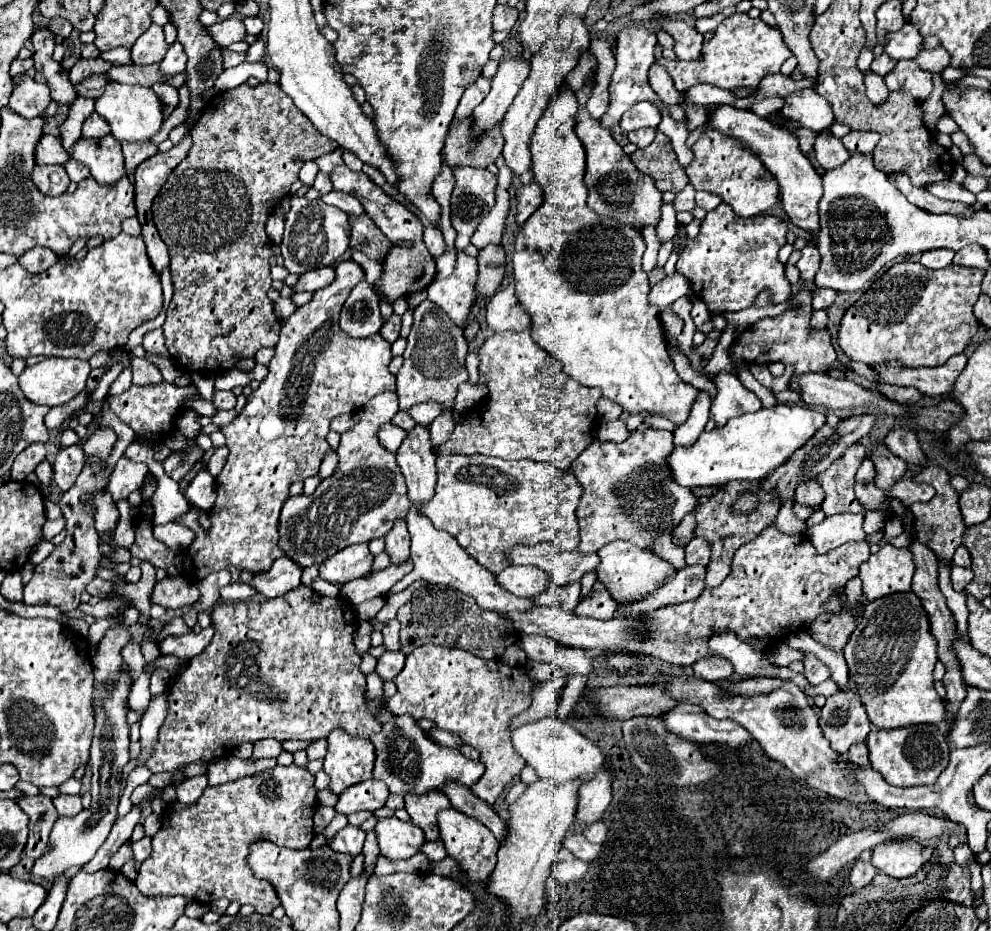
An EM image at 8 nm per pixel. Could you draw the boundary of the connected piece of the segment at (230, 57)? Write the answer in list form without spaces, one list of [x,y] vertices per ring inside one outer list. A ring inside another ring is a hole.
[[[222,48],[222,66],[224,68],[234,68],[238,64],[242,64],[246,58],[246,54],[236,54],[236,52],[230,52],[228,48]]]

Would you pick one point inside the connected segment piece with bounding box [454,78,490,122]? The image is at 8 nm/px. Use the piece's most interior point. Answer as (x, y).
(475, 93)

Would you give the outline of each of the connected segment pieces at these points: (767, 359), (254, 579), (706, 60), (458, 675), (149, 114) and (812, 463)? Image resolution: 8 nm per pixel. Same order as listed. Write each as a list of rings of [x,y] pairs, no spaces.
[[[800,290],[796,296],[792,296],[792,302],[800,302],[800,304],[802,304],[798,310],[788,310],[788,312],[784,312],[782,316],[776,316],[776,318],[764,318],[764,320],[760,320],[760,322],[756,322],[756,324],[752,324],[752,328],[746,328],[746,330],[744,330],[744,332],[734,340],[734,344],[730,346],[730,354],[732,354],[734,358],[740,358],[740,360],[748,362],[748,364],[754,364],[754,362],[756,362],[756,364],[770,364],[770,362],[776,362],[776,360],[780,360],[780,362],[784,362],[784,364],[794,364],[796,368],[794,368],[794,376],[792,376],[792,380],[794,380],[796,376],[800,376],[800,374],[806,374],[806,372],[828,372],[830,364],[836,360],[836,352],[834,352],[832,342],[830,342],[830,334],[828,334],[826,330],[820,330],[820,332],[810,332],[810,330],[808,330],[808,320],[810,320],[810,314],[812,314],[810,300],[812,300],[812,292],[808,292],[808,290]]]
[[[278,558],[270,570],[266,572],[248,572],[240,570],[240,582],[252,586],[264,598],[276,598],[280,594],[288,594],[296,586],[300,586],[302,568],[296,566],[290,558]]]
[[[734,14],[732,18],[726,18],[716,30],[710,40],[704,40],[702,56],[698,60],[658,60],[668,74],[674,80],[674,86],[678,92],[686,92],[688,88],[696,84],[712,84],[724,90],[734,90],[734,88],[756,88],[760,80],[766,74],[774,74],[780,70],[784,60],[788,60],[792,52],[782,40],[782,34],[764,24],[760,18],[752,20],[748,14]]]
[[[424,644],[406,656],[406,666],[394,678],[394,684],[398,690],[386,702],[392,714],[408,712],[416,714],[418,720],[430,718],[438,728],[458,734],[464,744],[480,750],[480,762],[486,770],[470,790],[492,806],[504,786],[526,766],[524,758],[512,750],[508,724],[532,704],[532,692],[540,682],[526,668],[510,668],[498,660],[482,660],[464,650]]]
[[[120,82],[106,84],[104,94],[100,98],[96,98],[96,112],[108,120],[112,134],[118,140],[128,140],[128,142],[150,140],[160,130],[162,120],[164,120],[162,110],[160,110],[160,100],[152,88],[128,86],[128,84],[120,84]]]
[[[850,414],[850,416],[842,418],[836,428],[830,428],[828,424],[824,424],[800,450],[796,450],[796,454],[792,454],[792,456],[788,458],[788,462],[784,462],[784,464],[772,474],[772,486],[780,486],[780,494],[784,494],[784,502],[794,496],[796,486],[798,486],[804,478],[816,478],[816,476],[818,476],[820,472],[824,472],[836,458],[840,458],[848,446],[856,444],[862,436],[866,436],[866,434],[872,430],[874,420],[876,420],[874,414]]]

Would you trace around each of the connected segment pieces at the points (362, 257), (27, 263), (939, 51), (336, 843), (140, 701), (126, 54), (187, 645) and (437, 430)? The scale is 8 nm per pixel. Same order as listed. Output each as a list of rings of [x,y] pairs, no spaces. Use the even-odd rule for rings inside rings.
[[[351,248],[351,258],[357,262],[364,270],[366,280],[373,285],[382,273],[382,264],[379,261],[369,259],[363,252]]]
[[[32,248],[32,250],[28,250],[28,254],[22,254],[18,262],[28,272],[38,274],[38,272],[48,270],[54,262],[58,262],[58,256],[52,250],[46,250],[46,248]]]
[[[932,48],[932,50],[922,50],[920,58],[916,58],[916,62],[920,62],[920,66],[928,72],[942,72],[944,68],[950,66],[950,54],[944,48]]]
[[[346,826],[346,828],[342,828],[342,830],[336,834],[336,838],[332,840],[332,850],[334,850],[334,852],[344,852],[344,854],[348,854],[350,858],[356,858],[356,856],[362,852],[364,840],[366,840],[366,834],[364,834],[360,828]]]
[[[148,666],[142,670],[142,674],[138,676],[138,680],[134,682],[132,690],[130,690],[130,708],[138,710],[138,712],[144,712],[148,708],[148,702],[150,702],[150,690],[148,690],[148,684],[150,684],[150,670]]]
[[[114,48],[114,50],[108,50],[104,54],[100,54],[104,60],[108,62],[118,62],[118,64],[132,64],[132,58],[130,58],[130,50],[128,48]]]
[[[204,630],[200,634],[188,632],[182,636],[168,636],[160,642],[160,652],[172,654],[176,658],[192,658],[206,648],[206,642],[208,642],[208,638],[206,638]]]
[[[442,410],[440,416],[430,424],[430,434],[432,434],[432,442],[434,446],[438,446],[440,442],[446,442],[454,430],[454,420],[452,420],[452,410]]]

